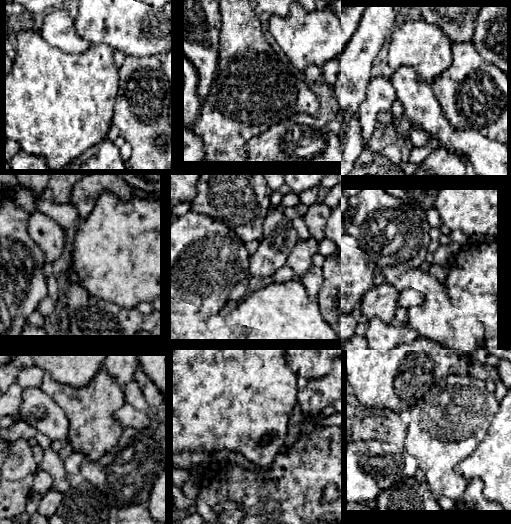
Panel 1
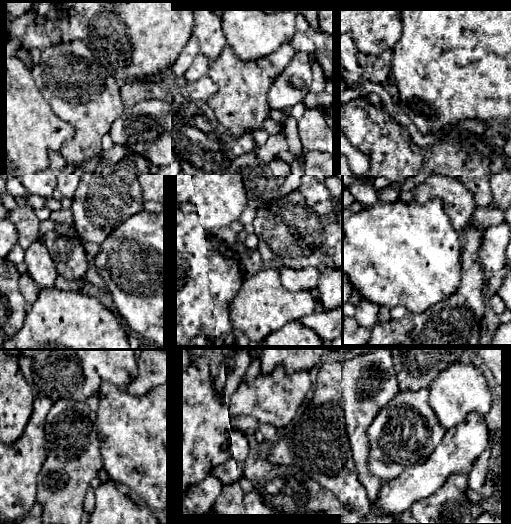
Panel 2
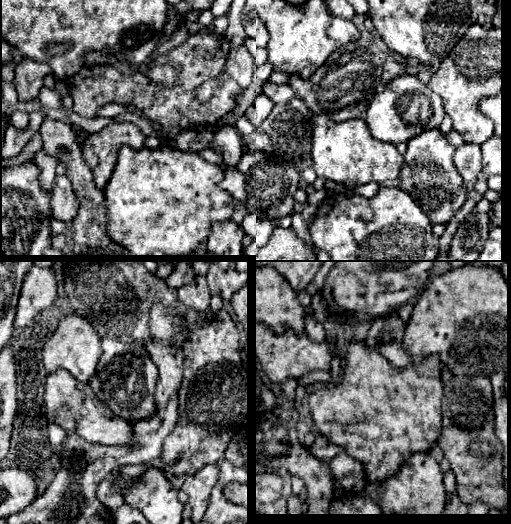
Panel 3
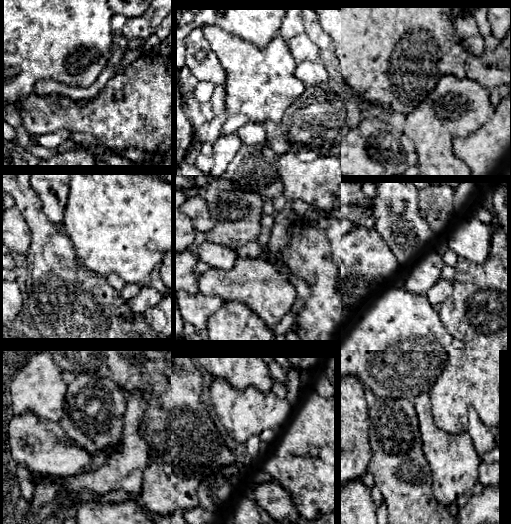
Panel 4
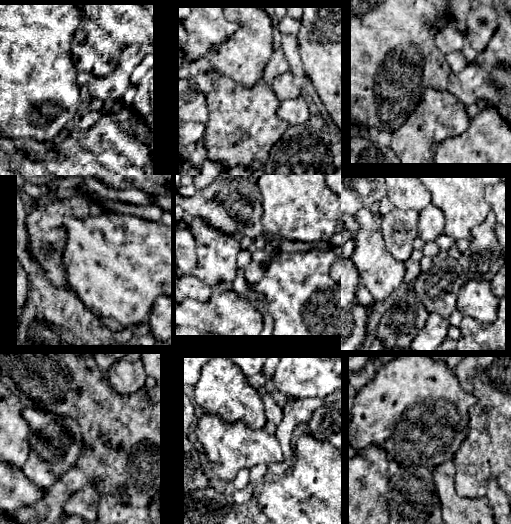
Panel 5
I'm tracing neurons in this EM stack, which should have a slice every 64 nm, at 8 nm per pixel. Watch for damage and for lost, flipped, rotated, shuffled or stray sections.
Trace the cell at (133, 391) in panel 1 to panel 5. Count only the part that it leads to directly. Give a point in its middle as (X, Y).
(283, 87)

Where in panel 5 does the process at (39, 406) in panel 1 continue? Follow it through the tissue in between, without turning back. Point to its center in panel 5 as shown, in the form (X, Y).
(191, 105)

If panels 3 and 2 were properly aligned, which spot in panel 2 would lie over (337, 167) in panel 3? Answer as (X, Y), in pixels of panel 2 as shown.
(217, 211)

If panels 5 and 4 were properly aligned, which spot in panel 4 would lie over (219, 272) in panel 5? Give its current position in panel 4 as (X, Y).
(240, 241)

